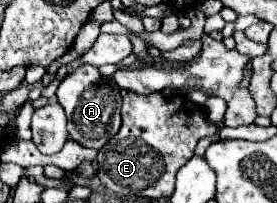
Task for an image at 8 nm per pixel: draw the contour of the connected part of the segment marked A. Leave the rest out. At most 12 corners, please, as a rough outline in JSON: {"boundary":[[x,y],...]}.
{"boundary":[[81,65],[57,87],[69,137],[101,149],[121,127],[113,79]]}

